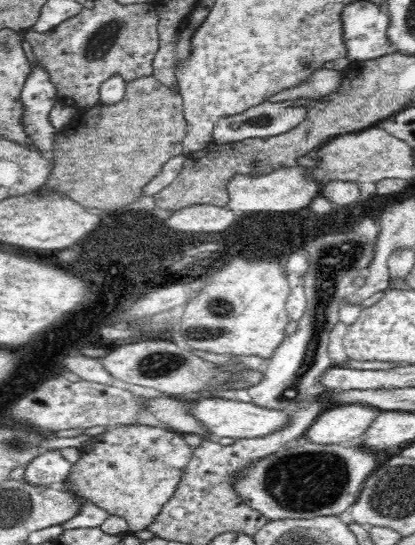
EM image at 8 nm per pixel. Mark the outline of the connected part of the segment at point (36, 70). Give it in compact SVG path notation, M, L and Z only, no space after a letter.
M38 59L34 64L31 64L31 73L27 73L25 82L21 93L21 101L26 107L26 112L22 117L25 131L30 135L39 151L43 149L51 150L54 137L57 133L61 133L67 124L71 124L72 116L76 109L73 106L65 106L59 102L59 95L56 94L52 77L47 68Z

